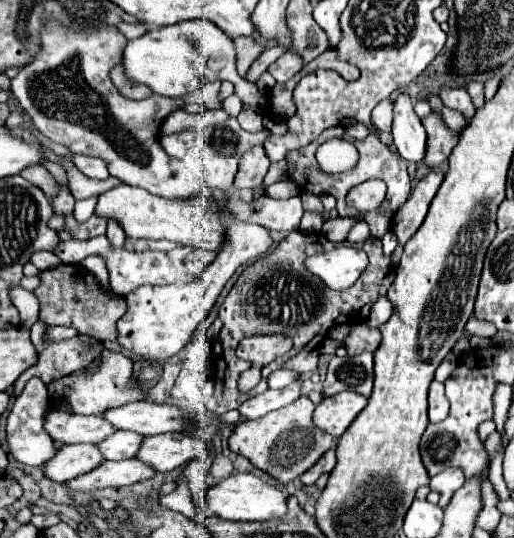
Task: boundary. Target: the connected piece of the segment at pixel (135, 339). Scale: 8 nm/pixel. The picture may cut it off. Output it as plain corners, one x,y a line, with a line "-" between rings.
223,213
223,221
227,221
229,231
227,249
217,255
217,259
205,269
201,279
183,285
141,285
125,297
127,313
117,321
117,341
121,343
121,347
129,349
137,357
145,357
151,361
169,359
177,355
187,345
197,325
207,317
231,275
249,261
257,261
259,257
267,255
273,247
269,231
261,225
235,221
233,217
227,217
227,213

